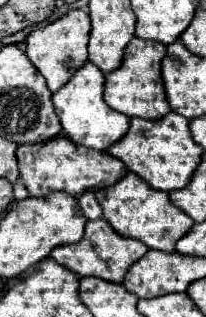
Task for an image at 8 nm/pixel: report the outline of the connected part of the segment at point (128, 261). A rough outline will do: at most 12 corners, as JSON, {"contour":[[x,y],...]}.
{"contour":[[104,219],[88,221],[82,241],[50,257],[80,277],[122,283],[148,251],[116,235]]}

